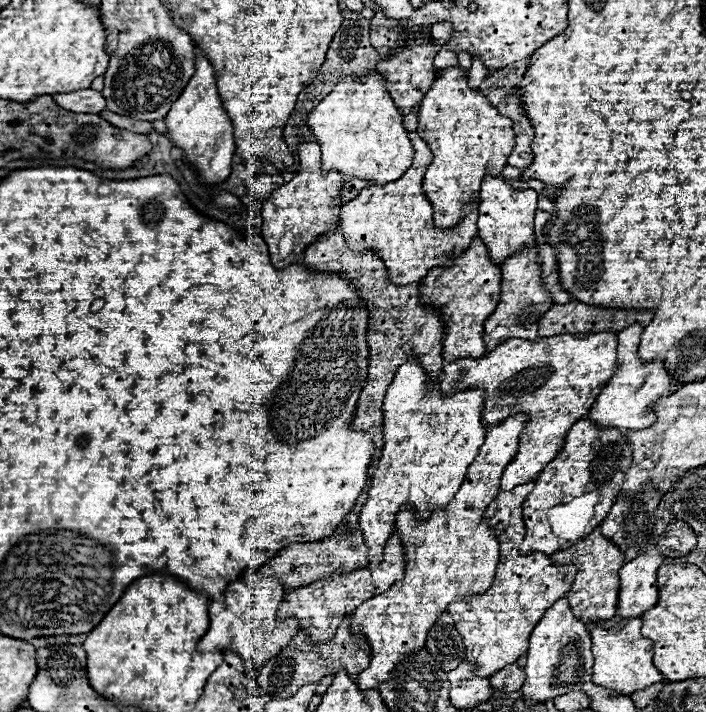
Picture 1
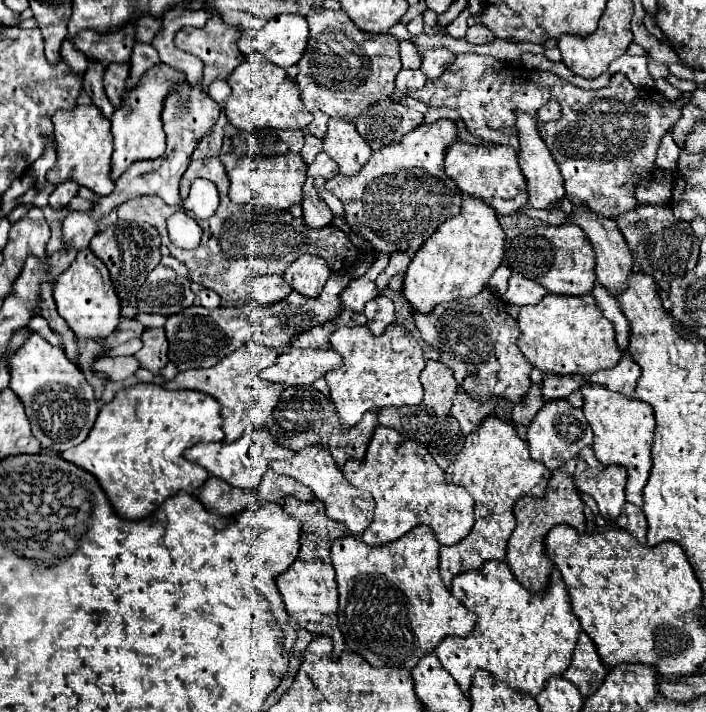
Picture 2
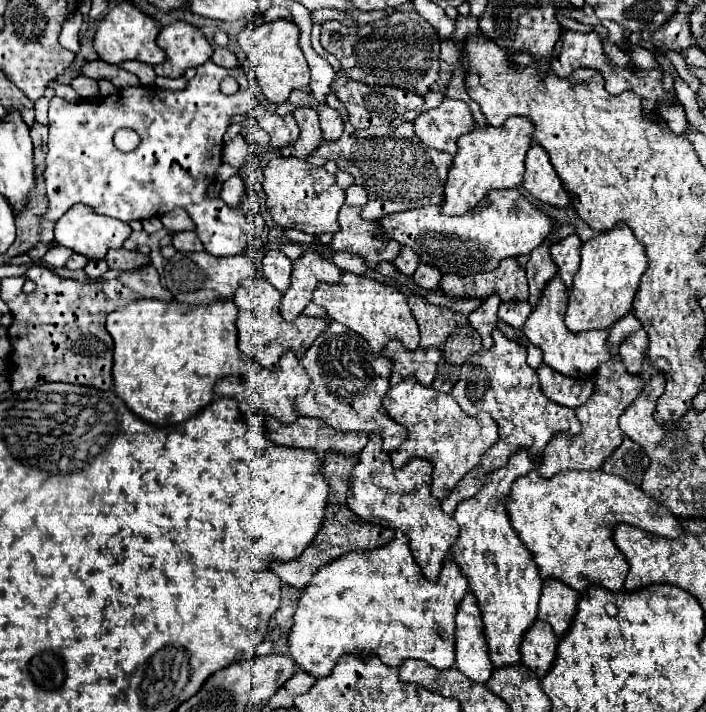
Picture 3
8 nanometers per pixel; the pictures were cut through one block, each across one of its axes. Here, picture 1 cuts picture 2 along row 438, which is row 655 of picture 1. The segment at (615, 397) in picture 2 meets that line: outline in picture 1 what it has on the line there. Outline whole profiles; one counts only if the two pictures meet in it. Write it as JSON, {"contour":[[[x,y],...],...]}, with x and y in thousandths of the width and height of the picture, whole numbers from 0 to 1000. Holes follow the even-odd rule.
{"contour":[[[895,868],[878,885],[858,885],[853,879],[844,879],[836,888],[839,890],[839,916],[841,916],[841,938],[839,938],[841,961],[861,966],[861,969],[873,969],[878,978],[892,978],[924,961],[941,958],[935,944],[924,933],[924,921],[926,921],[924,902],[918,896],[907,893],[907,879],[909,879],[909,871]]]}

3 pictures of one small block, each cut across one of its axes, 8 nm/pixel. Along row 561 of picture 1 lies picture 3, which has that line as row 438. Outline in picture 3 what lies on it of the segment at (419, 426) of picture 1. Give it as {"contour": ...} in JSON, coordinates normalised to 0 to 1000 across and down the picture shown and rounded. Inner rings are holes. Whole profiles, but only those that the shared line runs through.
{"contour":[[[524,612],[516,632],[507,638],[507,654],[499,660],[493,713],[513,730],[569,744],[581,756],[581,772],[586,787],[598,798],[598,806],[609,815],[623,806],[640,764],[649,756],[646,730],[629,722],[623,702],[609,691],[612,652],[601,643],[584,643],[572,657],[558,657],[552,638],[544,638],[538,615]]]}

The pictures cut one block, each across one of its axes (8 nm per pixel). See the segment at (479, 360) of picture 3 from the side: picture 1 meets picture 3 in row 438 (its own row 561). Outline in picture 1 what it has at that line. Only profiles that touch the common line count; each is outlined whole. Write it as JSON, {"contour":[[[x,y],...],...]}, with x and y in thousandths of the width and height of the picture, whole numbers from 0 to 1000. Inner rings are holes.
{"contour":[[[754,677],[708,691],[686,716],[686,733],[700,744],[700,756],[708,761],[708,789],[703,795],[700,817],[683,837],[671,837],[666,846],[640,846],[635,854],[660,907],[660,930],[674,933],[674,949],[680,952],[708,944],[717,933],[731,933],[734,924],[748,916],[748,893],[754,890],[754,882],[768,871],[771,860],[793,843],[793,837],[807,831],[816,812],[816,795],[810,792],[788,795],[765,775],[748,781],[734,778],[742,753],[739,705],[751,688]]]}

